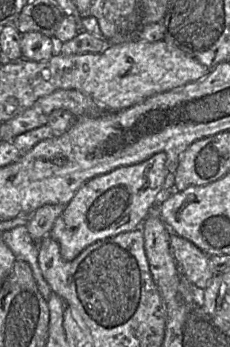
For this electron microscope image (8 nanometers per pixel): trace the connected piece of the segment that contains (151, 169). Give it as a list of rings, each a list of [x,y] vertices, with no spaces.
[[[159,152],[141,163],[116,168],[86,182],[65,206],[49,233],[49,236],[58,242],[63,259],[71,261],[94,242],[141,228],[146,217],[155,209],[160,199],[164,197],[163,184],[168,174],[166,160],[166,154]]]

